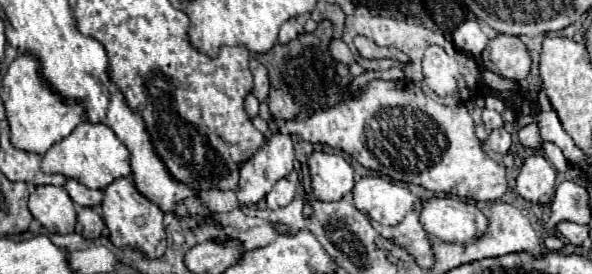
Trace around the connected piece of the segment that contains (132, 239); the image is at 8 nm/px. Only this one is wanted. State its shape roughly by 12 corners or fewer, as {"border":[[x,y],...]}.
{"border":[[132,178],[104,188],[114,246],[162,256],[164,212]]}

